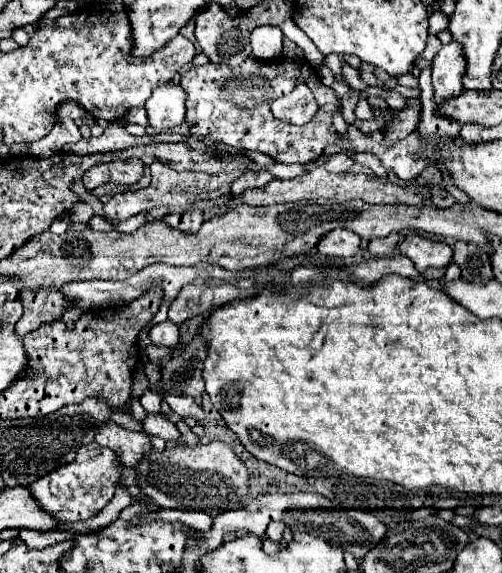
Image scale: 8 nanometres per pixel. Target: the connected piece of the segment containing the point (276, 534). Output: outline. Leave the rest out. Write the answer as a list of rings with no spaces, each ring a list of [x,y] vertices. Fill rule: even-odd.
[[[274,521],[268,525],[268,531],[266,531],[266,537],[272,539],[274,543],[280,543],[282,541],[282,533],[284,533],[284,523],[282,521]]]

